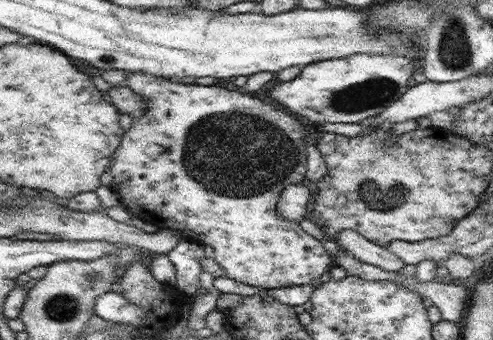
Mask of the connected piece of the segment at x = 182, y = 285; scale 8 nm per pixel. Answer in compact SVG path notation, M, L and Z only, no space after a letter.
M179 238L179 244L167 252L171 264L175 266L175 288L185 296L193 296L199 290L199 274L203 272L199 266L199 250L191 246L187 240Z

